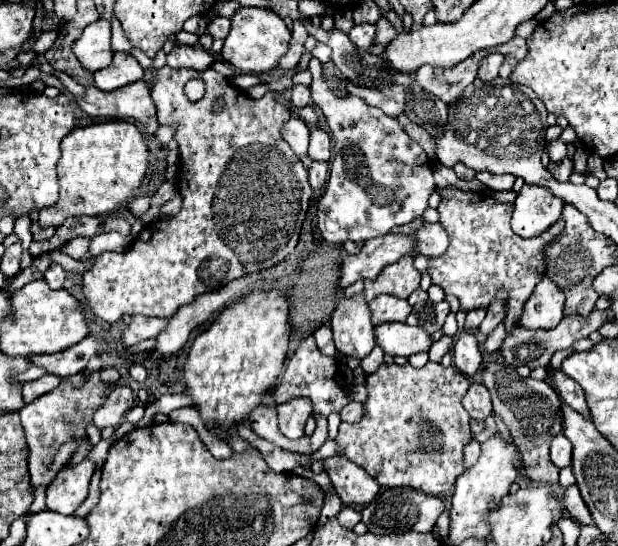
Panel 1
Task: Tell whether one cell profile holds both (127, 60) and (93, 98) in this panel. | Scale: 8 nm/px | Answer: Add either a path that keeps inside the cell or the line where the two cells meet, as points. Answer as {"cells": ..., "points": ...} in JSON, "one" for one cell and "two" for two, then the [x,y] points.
{"cells":"two","points":[[94,85],[97,88],[100,88],[101,90],[113,91],[122,88],[127,84],[131,84],[131,82],[136,82],[145,79]]}

